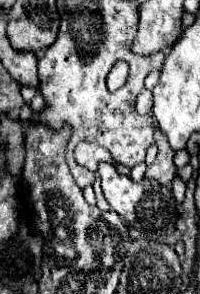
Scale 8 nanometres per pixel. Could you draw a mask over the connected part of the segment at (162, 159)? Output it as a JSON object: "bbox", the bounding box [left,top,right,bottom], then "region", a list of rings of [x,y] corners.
{"bbox":[145,134,177,188],"region":[[[157,134],[157,148],[159,148],[157,158],[155,158],[155,162],[147,168],[145,178],[147,178],[147,180],[157,180],[159,184],[171,188],[171,182],[173,182],[173,178],[177,176],[177,168],[175,168],[175,164],[173,164],[175,152],[169,150],[169,144],[165,142],[165,138],[161,138],[161,134]]]}

